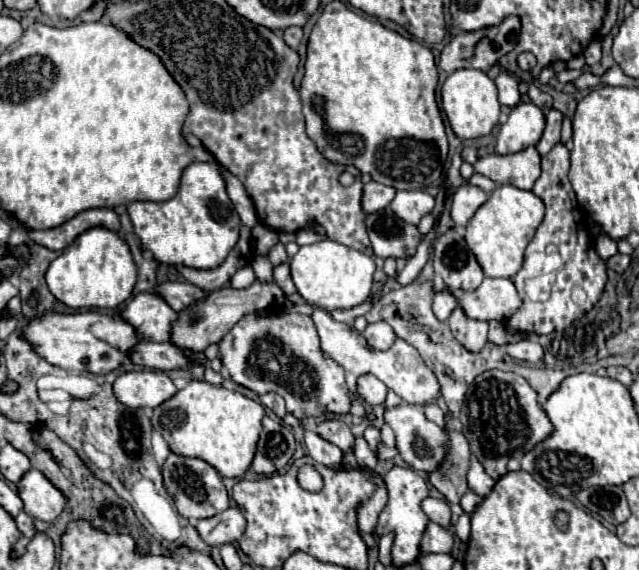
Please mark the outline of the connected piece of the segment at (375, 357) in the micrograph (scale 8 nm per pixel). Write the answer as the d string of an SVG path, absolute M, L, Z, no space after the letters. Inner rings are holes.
M316 308L312 314L312 320L318 328L320 334L320 342L322 342L322 350L336 360L344 370L346 370L346 382L348 382L349 390L358 398L366 410L368 418L373 422L375 416L371 405L369 405L356 390L356 382L358 376L362 374L374 374L378 376L390 390L394 390L406 404L416 404L416 406L424 406L430 402L436 402L442 394L440 394L440 382L438 378L434 378L434 372L426 366L426 362L422 362L422 356L418 354L418 350L414 350L408 342L404 340L396 340L388 350L380 352L368 346L366 338L348 324L336 322L330 312Z

